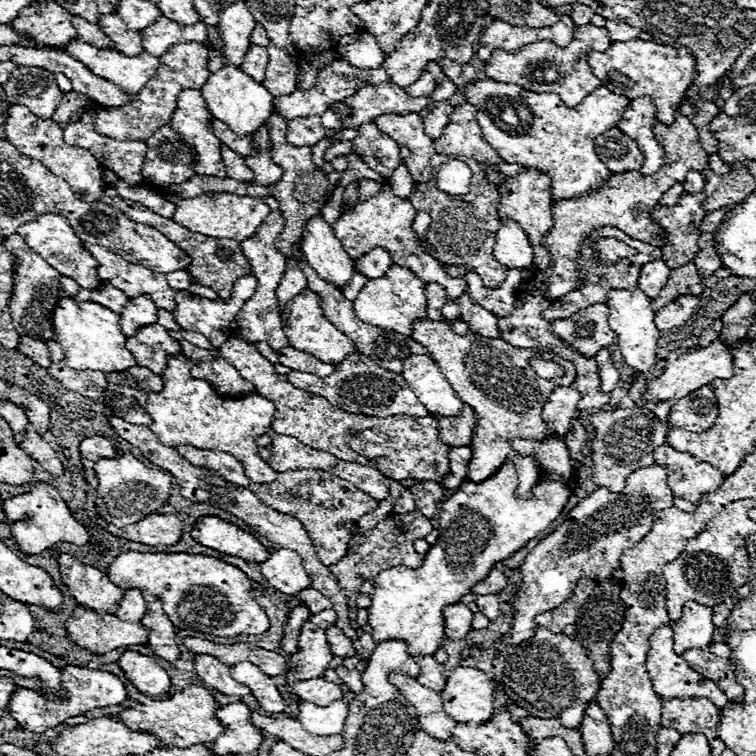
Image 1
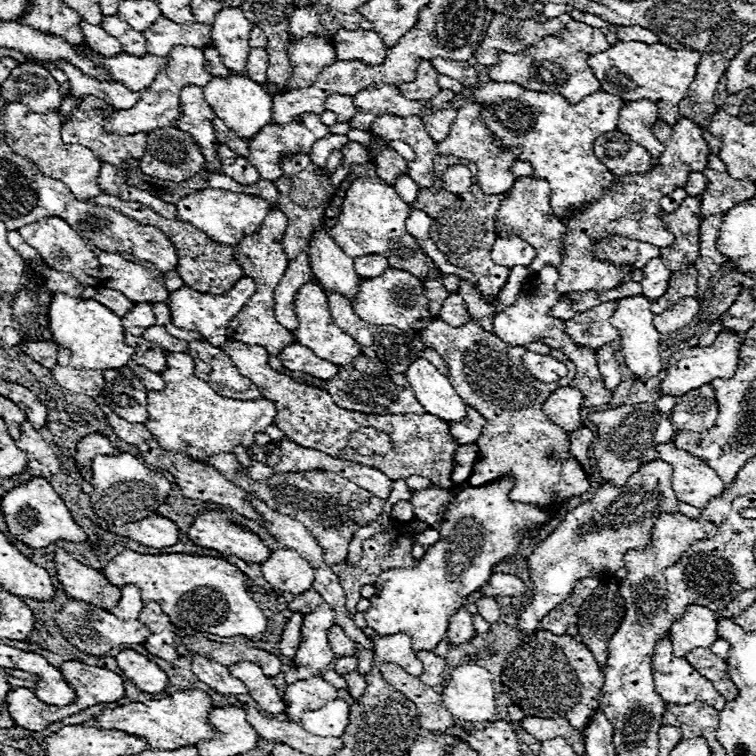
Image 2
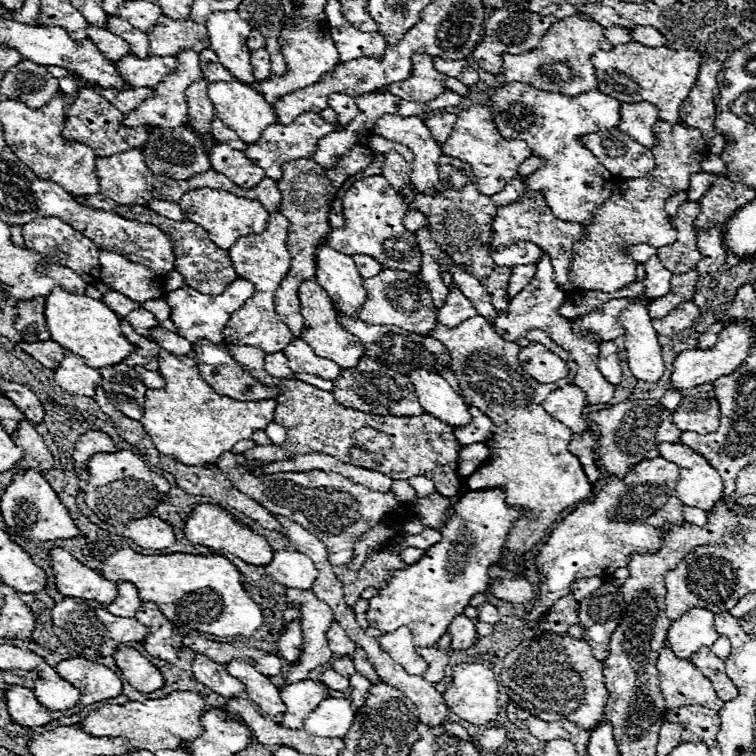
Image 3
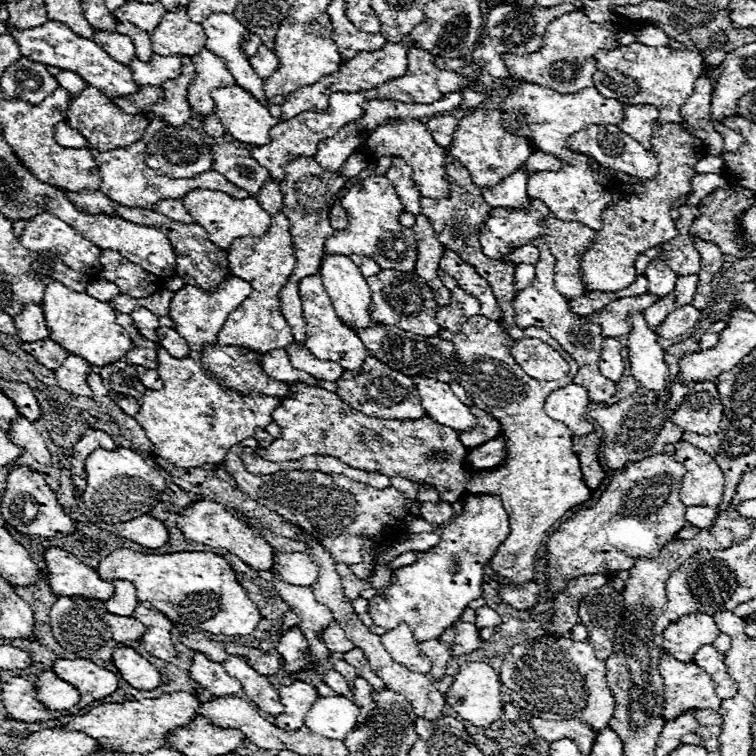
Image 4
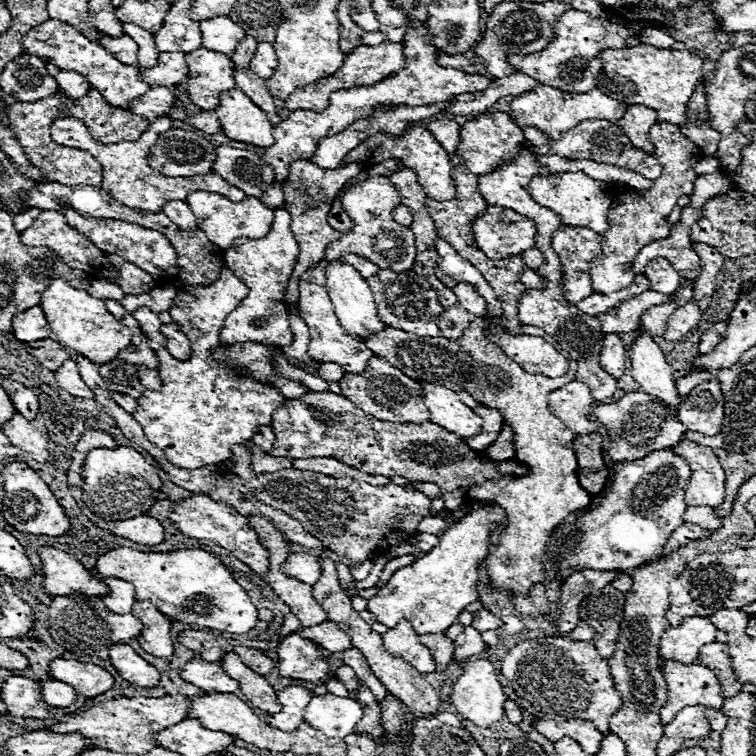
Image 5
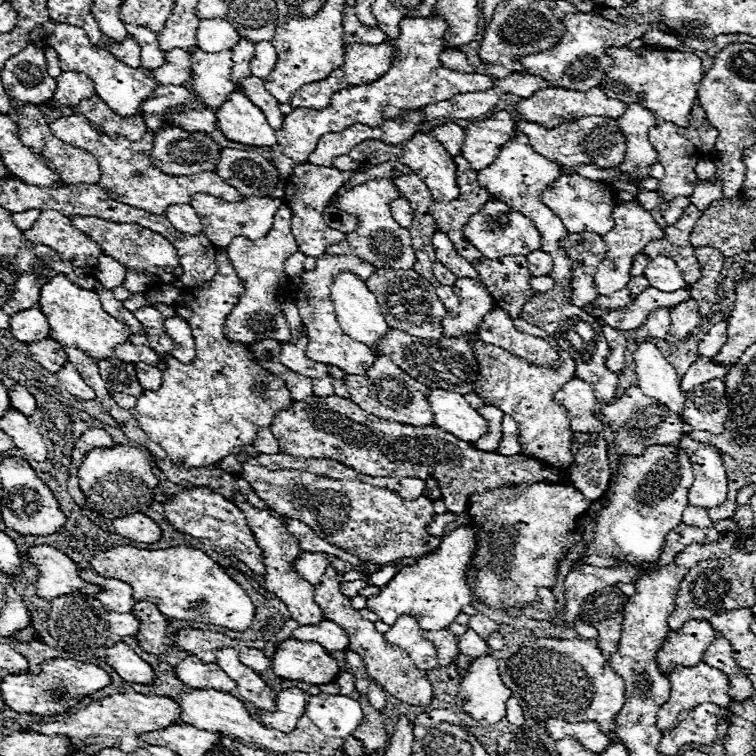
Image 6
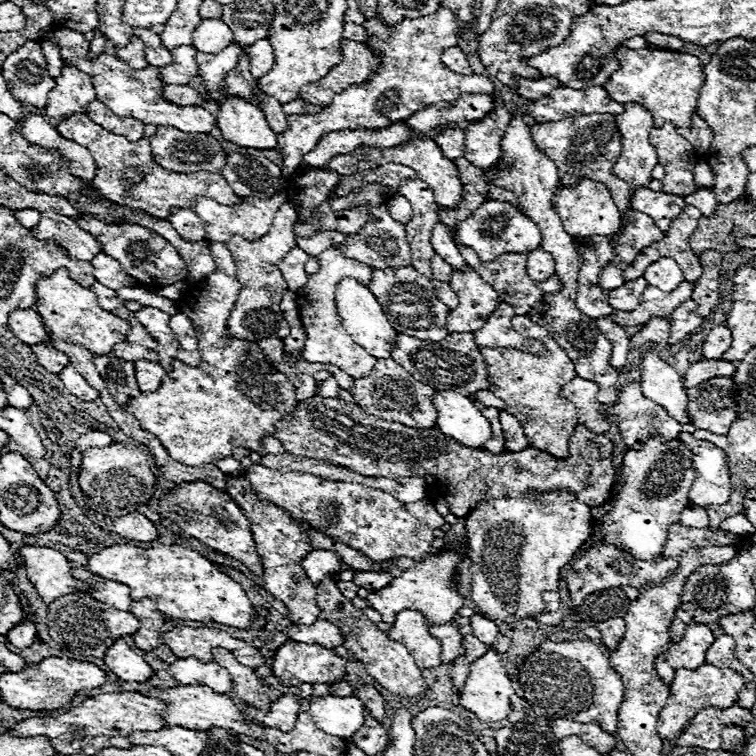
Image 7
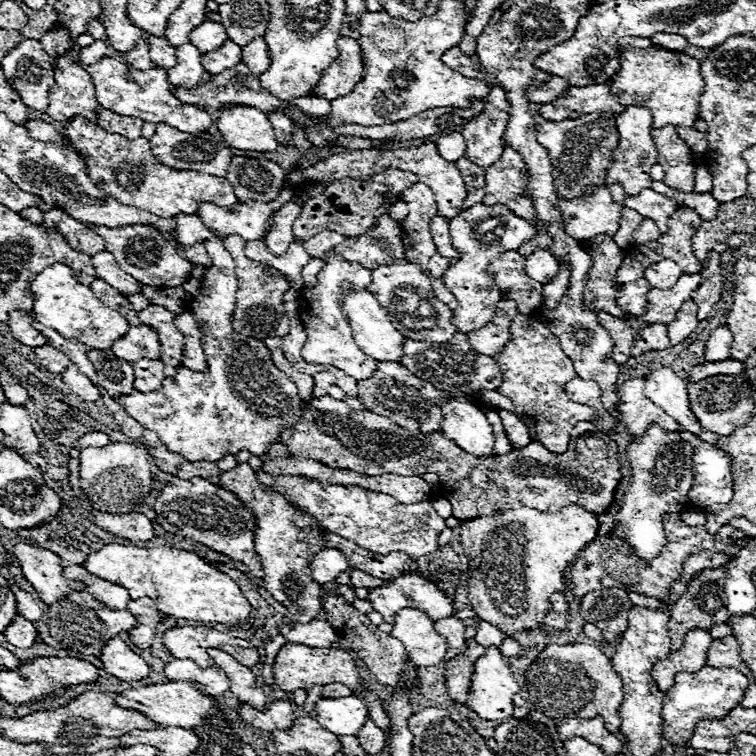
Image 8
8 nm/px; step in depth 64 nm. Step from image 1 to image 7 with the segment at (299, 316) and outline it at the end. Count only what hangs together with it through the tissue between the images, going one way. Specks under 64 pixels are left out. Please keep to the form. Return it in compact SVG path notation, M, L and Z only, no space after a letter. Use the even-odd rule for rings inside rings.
M336 248L324 250L324 254L318 256L318 264L320 264L320 270L316 274L308 274L308 284L296 292L300 320L306 330L306 344L304 344L302 356L306 362L320 362L320 364L338 366L340 370L344 370L352 378L368 376L376 364L376 358L372 358L362 346L358 346L350 338L350 334L342 328L342 322L340 322L340 316L336 310L336 302L334 302L334 290L336 290L338 282L346 276L356 278L362 284L368 284L374 268L368 264L346 258Z

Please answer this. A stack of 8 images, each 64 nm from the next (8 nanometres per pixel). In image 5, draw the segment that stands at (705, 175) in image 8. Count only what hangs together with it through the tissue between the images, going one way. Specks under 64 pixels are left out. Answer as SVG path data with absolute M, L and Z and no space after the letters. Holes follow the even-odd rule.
M704 156L696 164L696 172L698 174L716 174L716 172L720 172L720 162L714 156Z

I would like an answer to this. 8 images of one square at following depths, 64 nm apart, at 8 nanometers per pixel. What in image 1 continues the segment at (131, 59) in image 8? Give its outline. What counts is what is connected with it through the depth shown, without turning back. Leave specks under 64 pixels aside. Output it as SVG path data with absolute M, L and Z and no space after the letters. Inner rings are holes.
M72 16L72 26L76 28L76 34L78 34L78 38L82 42L88 42L88 44L92 44L96 48L104 48L104 50L110 50L112 48L108 36L96 24L90 24L84 18Z

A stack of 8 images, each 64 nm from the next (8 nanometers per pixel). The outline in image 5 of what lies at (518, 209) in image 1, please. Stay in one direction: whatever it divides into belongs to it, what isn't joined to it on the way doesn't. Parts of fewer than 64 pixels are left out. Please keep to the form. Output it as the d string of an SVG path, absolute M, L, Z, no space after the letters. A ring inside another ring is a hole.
M488 206L488 210L474 222L472 228L476 244L492 260L520 254L522 250L532 248L534 236L538 232L536 224L528 216L498 206ZM562 226L552 236L552 248L562 258L562 290L568 302L576 304L594 294L588 266L600 254L600 236L584 226Z

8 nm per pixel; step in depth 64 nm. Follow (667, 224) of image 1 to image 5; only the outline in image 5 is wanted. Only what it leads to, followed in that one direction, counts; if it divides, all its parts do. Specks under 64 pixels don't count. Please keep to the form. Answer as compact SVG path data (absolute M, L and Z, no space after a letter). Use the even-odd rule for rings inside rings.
M684 206L680 222L672 226L672 234L666 240L656 240L650 246L644 246L640 254L632 262L632 272L634 274L644 274L644 268L652 258L668 258L672 262L674 270L686 278L686 280L696 280L700 276L700 258L696 256L690 240L690 226L698 222L700 210L692 206Z

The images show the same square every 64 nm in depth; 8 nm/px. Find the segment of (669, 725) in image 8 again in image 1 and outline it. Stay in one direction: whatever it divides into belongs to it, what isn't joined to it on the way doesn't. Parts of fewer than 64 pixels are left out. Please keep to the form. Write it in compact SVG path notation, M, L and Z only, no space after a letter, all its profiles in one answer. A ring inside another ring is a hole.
M660 626L660 630L654 630L652 634L652 642L650 642L650 652L648 652L648 676L652 678L654 690L660 696L666 698L698 698L704 696L712 702L716 702L716 706L724 708L728 704L726 694L708 678L704 678L702 674L694 672L686 660L682 660L674 650L672 650L672 628L670 626Z

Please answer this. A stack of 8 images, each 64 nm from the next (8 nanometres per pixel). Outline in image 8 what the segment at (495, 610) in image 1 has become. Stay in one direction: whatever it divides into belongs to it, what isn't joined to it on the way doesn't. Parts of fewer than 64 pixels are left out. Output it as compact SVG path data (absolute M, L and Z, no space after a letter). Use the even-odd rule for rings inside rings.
M478 620L474 640L476 640L478 644L482 644L484 648L488 648L488 646L500 646L502 640L504 640L504 634L502 634L496 626L492 626L490 622Z

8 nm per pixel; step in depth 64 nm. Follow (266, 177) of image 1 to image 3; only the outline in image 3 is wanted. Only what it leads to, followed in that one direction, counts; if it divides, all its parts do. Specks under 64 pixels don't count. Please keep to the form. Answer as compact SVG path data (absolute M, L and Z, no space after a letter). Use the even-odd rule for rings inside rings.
M300 114L300 118L296 118L296 122L292 122L292 124L268 126L268 130L264 130L264 134L260 136L260 142L254 142L246 148L246 154L252 162L256 162L256 166L260 166L264 170L264 174L268 178L280 180L282 178L280 164L284 164L288 158L292 158L292 160L310 158L314 154L316 142L330 132L334 132L334 124L324 122L320 118L320 114Z

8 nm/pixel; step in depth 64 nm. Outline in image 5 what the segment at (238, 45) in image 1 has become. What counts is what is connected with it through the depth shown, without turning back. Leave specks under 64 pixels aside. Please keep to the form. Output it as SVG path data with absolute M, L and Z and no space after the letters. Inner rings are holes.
M216 16L200 22L202 30L202 46L220 54L232 56L236 46L244 40L244 30L234 24L228 16ZM234 68L234 78L236 78L236 86L240 90L244 90L244 94L248 94L248 98L252 98L252 102L256 102L256 106L264 108L270 122L274 126L278 126L280 116L276 114L274 98L268 94L268 90L264 86L264 80L258 78L250 68Z

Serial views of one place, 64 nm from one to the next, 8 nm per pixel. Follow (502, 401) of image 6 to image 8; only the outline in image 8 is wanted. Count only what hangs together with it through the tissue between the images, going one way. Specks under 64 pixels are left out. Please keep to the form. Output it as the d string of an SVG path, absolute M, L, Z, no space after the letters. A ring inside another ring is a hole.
M518 313L510 331L512 338L508 346L496 356L496 364L502 372L502 384L496 392L514 402L514 414L528 426L528 434L532 434L534 442L544 444L556 454L564 454L574 424L596 418L596 410L576 404L564 394L564 384L570 382L576 372L572 360L562 352L558 338L544 324L534 322L530 315Z

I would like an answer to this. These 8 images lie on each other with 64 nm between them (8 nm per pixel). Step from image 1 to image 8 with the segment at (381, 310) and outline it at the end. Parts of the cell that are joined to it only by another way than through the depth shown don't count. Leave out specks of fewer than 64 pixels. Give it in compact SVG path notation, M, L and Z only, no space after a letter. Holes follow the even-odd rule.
M400 260L392 266L374 268L368 290L372 290L372 296L376 296L380 306L388 310L392 324L400 334L404 334L404 338L416 338L420 342L448 342L448 338L456 334L456 328L452 326L452 310L434 296L428 276L424 276L424 272L412 262Z

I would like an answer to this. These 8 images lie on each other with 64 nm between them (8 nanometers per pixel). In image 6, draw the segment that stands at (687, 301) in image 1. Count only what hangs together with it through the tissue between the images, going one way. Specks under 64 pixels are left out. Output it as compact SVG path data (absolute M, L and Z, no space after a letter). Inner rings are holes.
M690 298L688 302L682 302L680 306L672 308L670 312L670 332L666 336L666 342L678 342L686 338L698 324L700 324L700 314L698 314L698 304Z

